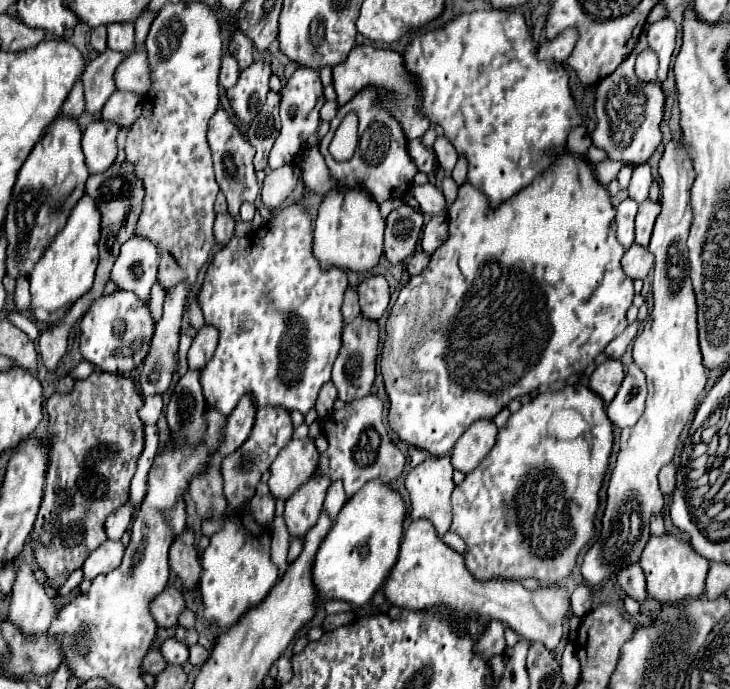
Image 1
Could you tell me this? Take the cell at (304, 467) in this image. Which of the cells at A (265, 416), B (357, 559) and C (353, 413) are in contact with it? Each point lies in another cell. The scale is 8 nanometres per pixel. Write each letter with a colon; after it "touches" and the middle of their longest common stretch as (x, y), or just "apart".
A: touches (279, 451)
B: apart
C: touches (318, 463)

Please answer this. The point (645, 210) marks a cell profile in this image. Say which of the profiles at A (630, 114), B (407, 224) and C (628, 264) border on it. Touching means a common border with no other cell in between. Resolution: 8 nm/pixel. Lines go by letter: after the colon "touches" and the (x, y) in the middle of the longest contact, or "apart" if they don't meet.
A: apart
B: apart
C: touches (640, 245)

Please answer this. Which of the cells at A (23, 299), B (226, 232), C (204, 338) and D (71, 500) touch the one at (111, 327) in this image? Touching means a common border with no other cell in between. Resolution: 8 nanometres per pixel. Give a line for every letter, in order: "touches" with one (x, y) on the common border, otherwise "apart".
A: apart
B: apart
C: apart
D: touches (111, 372)

